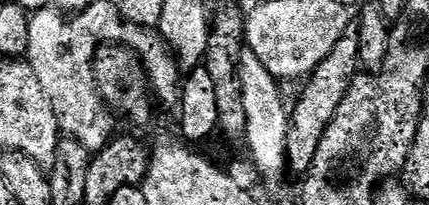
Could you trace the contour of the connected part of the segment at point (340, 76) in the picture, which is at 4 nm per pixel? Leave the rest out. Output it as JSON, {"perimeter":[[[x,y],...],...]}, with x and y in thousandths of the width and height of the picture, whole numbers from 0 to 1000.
{"perimeter":[[[821,127],[800,166],[795,195],[779,220],[776,249],[769,254],[767,273],[762,273],[718,376],[718,390],[709,405],[713,420],[697,468],[699,483],[688,517],[685,507],[681,512],[669,722],[669,785],[678,839],[685,834],[702,859],[723,829],[730,776],[739,751],[739,717],[748,693],[748,673],[753,673],[769,585],[776,585],[776,566],[783,561],[788,512],[795,507],[795,488],[804,478],[804,454],[811,449],[814,415],[821,410],[830,366],[839,356],[839,341],[839,176],[834,141]]]}

